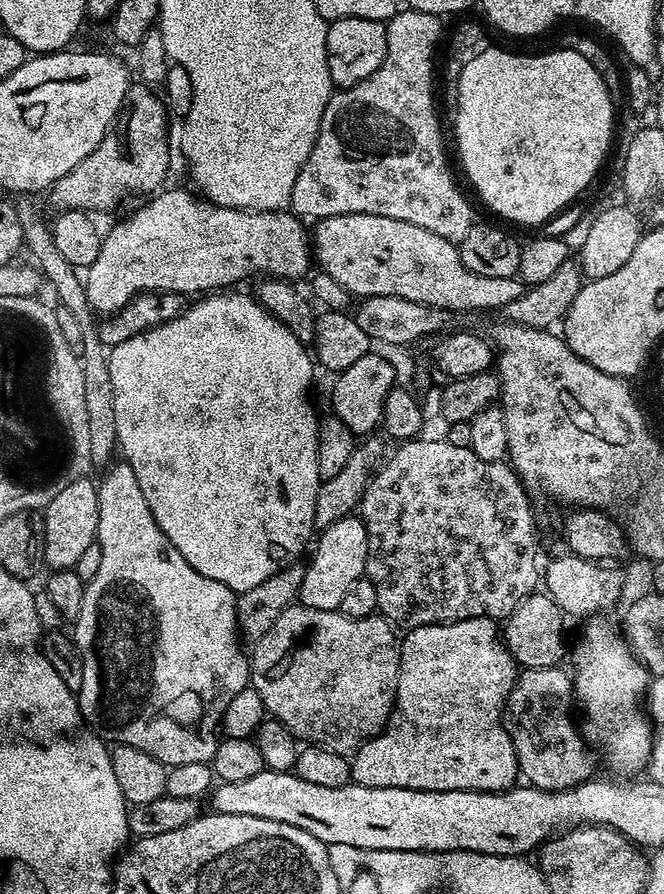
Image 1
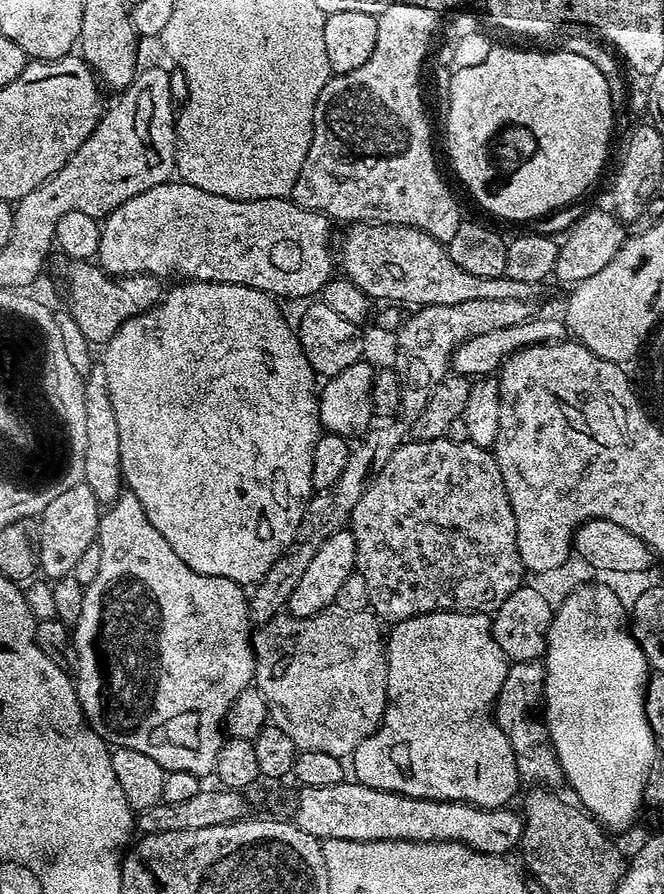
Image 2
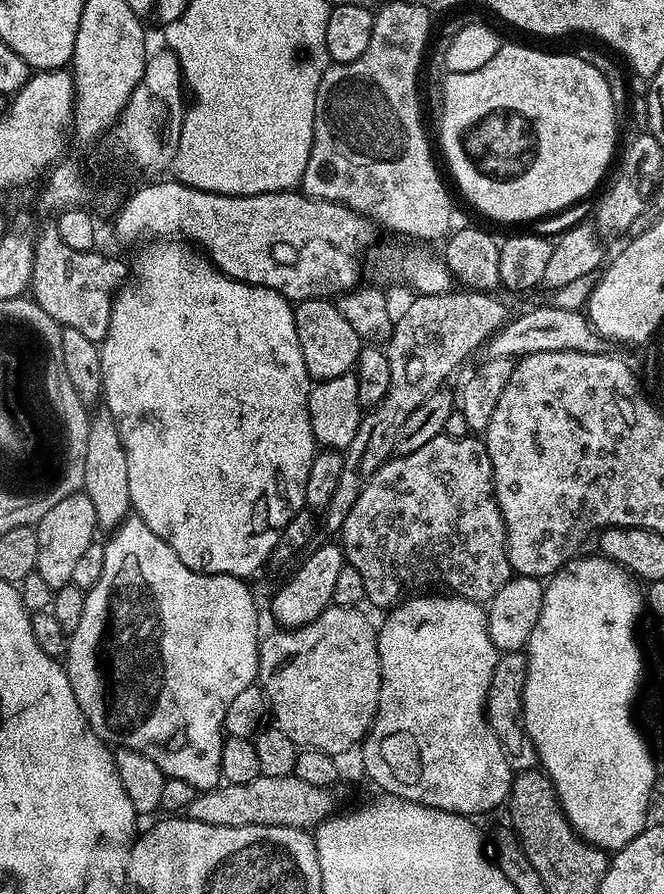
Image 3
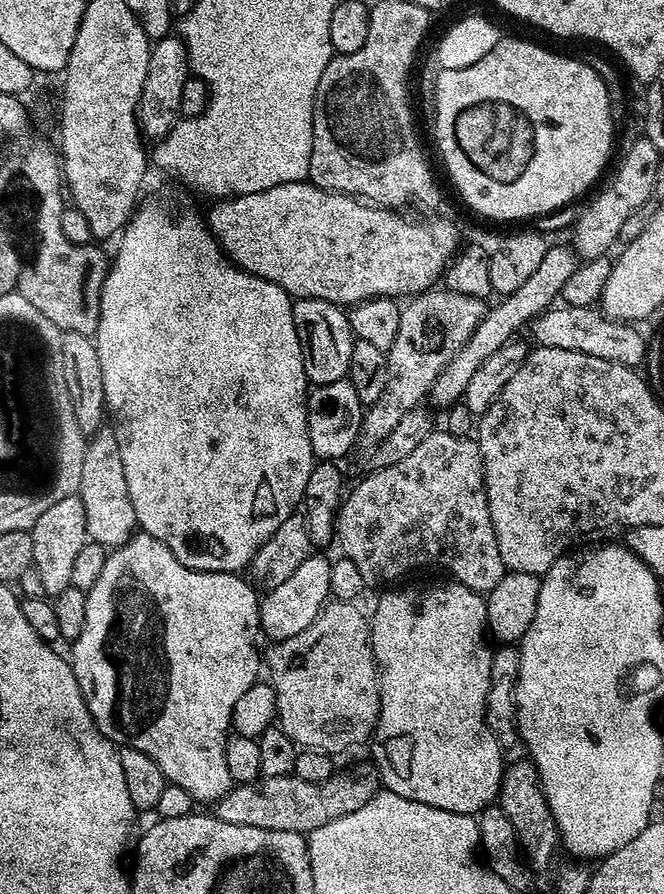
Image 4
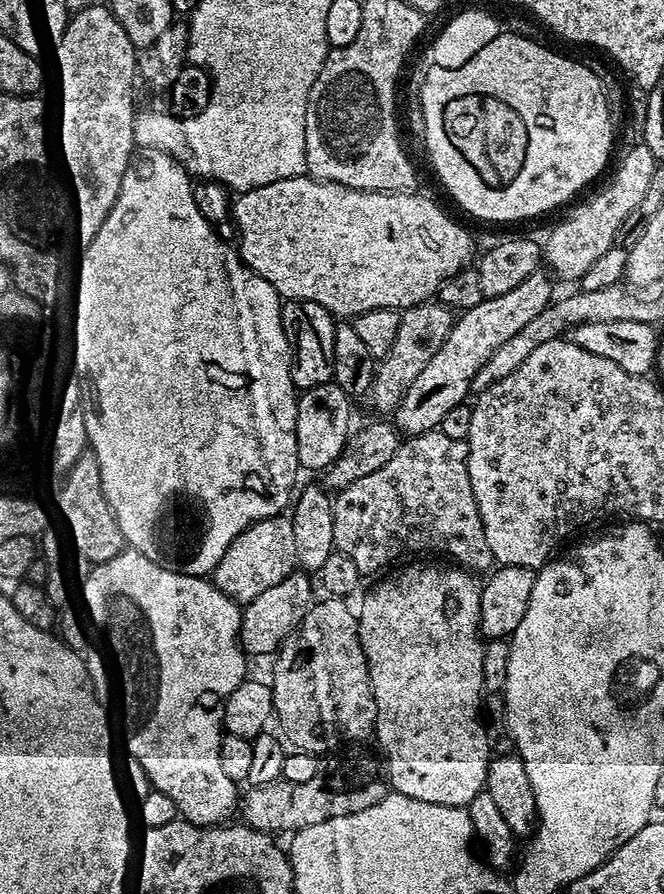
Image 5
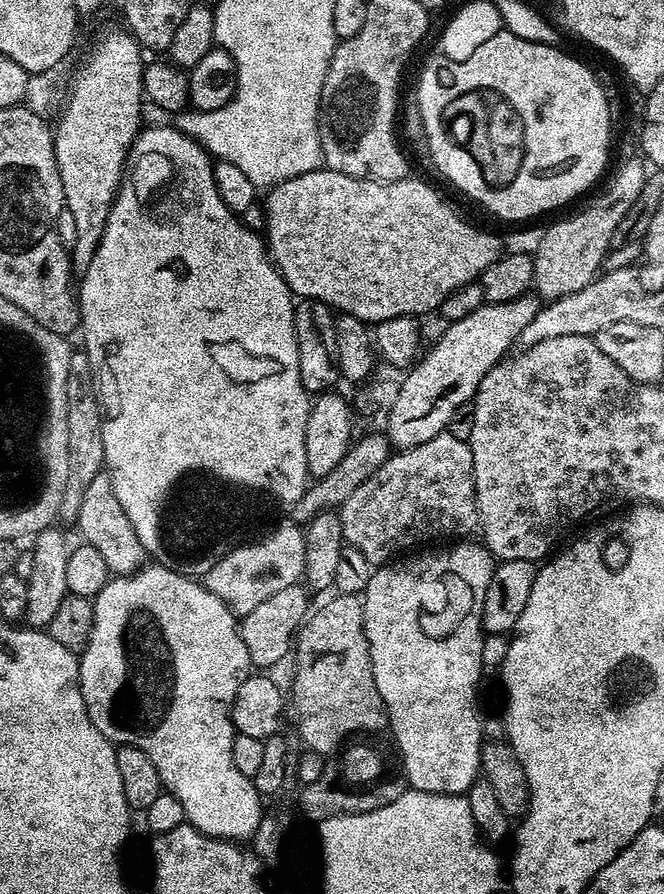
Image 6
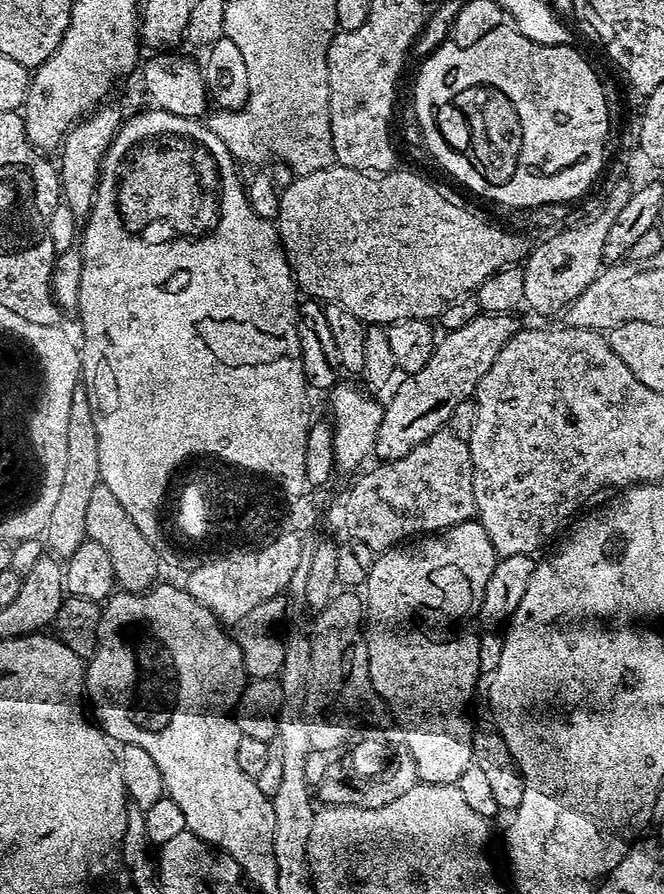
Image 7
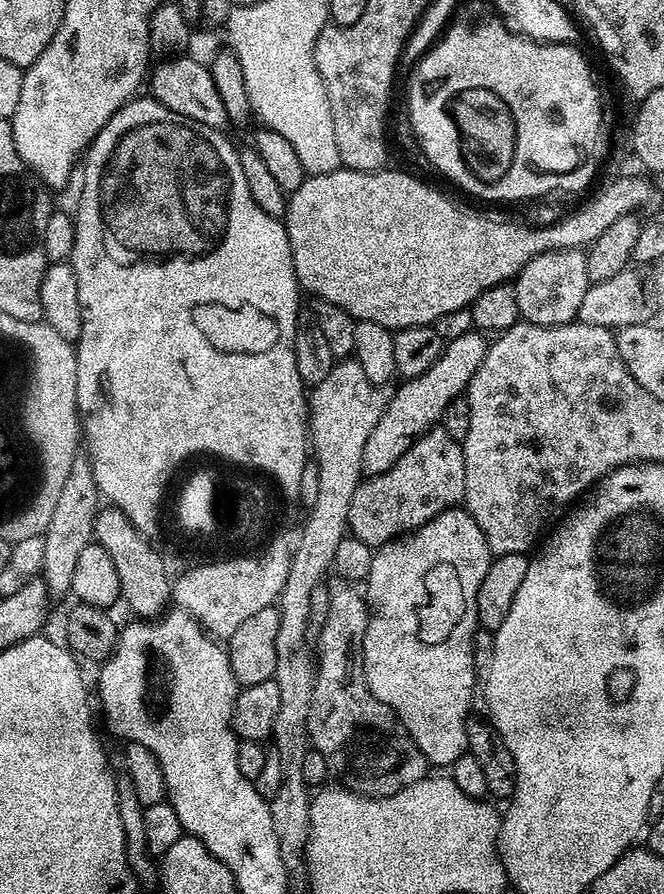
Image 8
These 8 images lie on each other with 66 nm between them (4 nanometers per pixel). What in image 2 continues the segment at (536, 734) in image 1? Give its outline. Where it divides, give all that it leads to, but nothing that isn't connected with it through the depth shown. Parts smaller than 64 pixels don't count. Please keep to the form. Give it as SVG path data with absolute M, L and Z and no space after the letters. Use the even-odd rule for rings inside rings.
M517 660L509 663L506 682L496 695L494 719L514 750L521 781L549 790L559 789L565 783L564 771L548 737L548 727L542 723L538 709L544 695L544 666L540 660ZM529 780L529 781L528 781Z

